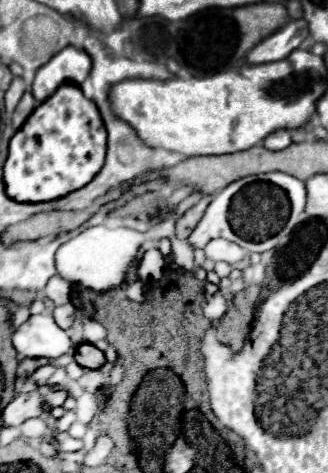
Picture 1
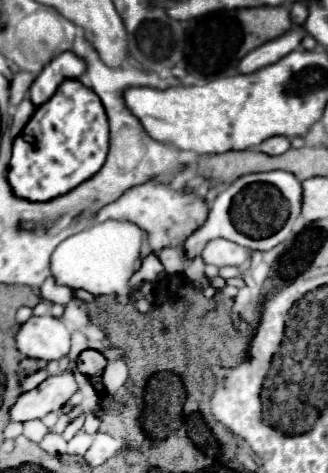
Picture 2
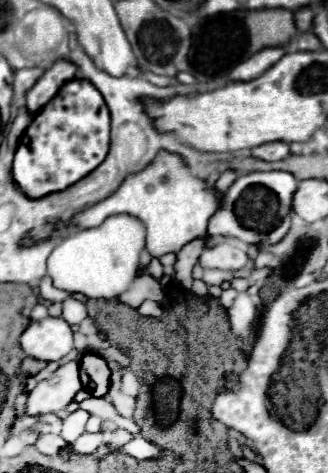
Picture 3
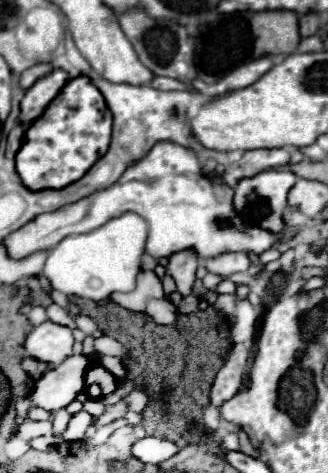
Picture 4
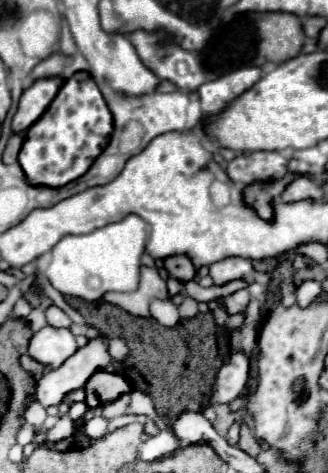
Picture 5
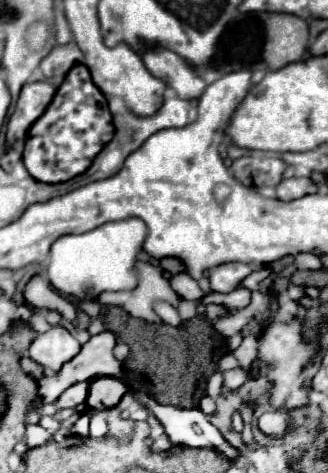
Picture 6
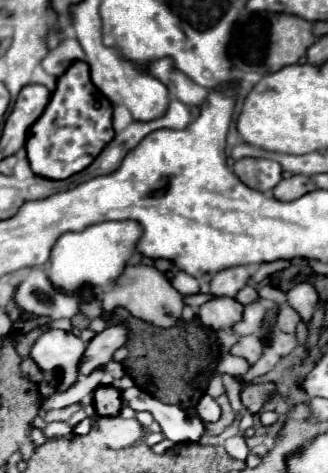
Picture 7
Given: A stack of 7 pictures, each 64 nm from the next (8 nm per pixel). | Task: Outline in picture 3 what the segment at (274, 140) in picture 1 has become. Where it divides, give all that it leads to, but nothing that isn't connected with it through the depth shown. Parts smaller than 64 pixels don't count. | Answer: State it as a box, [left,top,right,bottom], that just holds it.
[252,142,290,162]

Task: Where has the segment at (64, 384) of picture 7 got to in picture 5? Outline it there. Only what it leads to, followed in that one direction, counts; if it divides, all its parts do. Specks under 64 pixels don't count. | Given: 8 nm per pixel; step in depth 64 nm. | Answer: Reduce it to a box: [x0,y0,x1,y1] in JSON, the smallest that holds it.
[28,326,78,368]

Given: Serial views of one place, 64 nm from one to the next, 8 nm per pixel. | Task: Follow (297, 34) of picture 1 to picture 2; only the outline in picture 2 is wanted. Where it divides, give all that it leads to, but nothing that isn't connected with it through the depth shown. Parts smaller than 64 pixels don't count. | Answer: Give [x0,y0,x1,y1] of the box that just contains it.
[238,26,304,74]

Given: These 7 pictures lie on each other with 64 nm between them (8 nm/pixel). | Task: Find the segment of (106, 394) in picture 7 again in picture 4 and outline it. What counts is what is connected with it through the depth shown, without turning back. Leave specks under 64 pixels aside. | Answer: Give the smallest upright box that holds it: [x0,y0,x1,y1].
[86,366,118,396]

